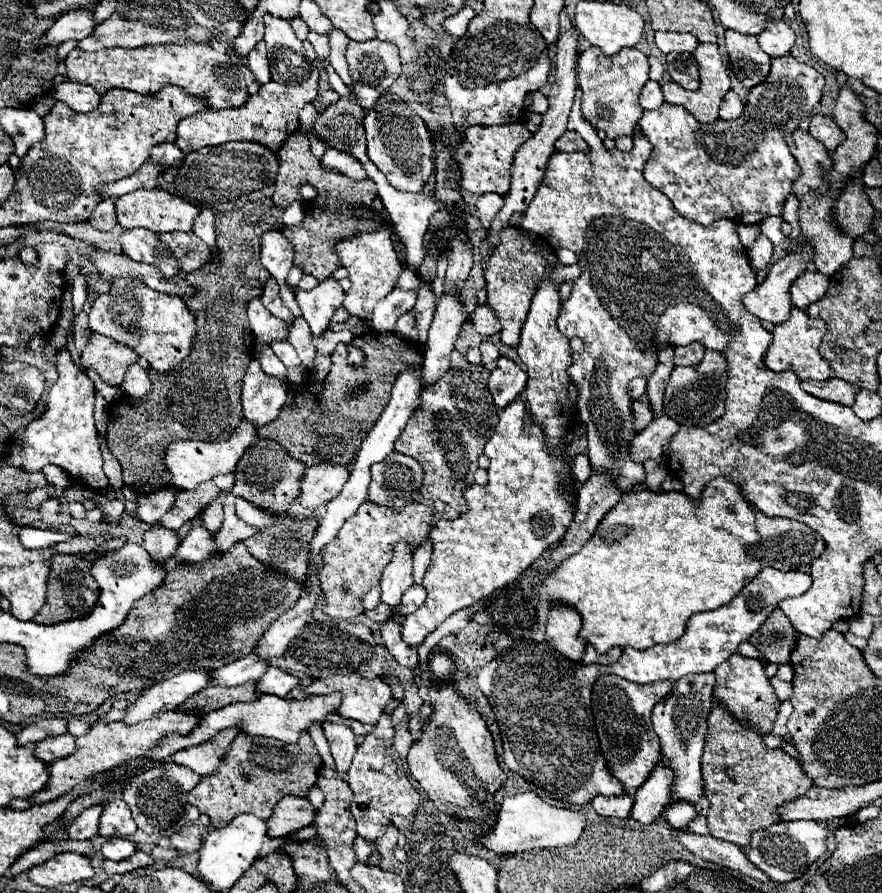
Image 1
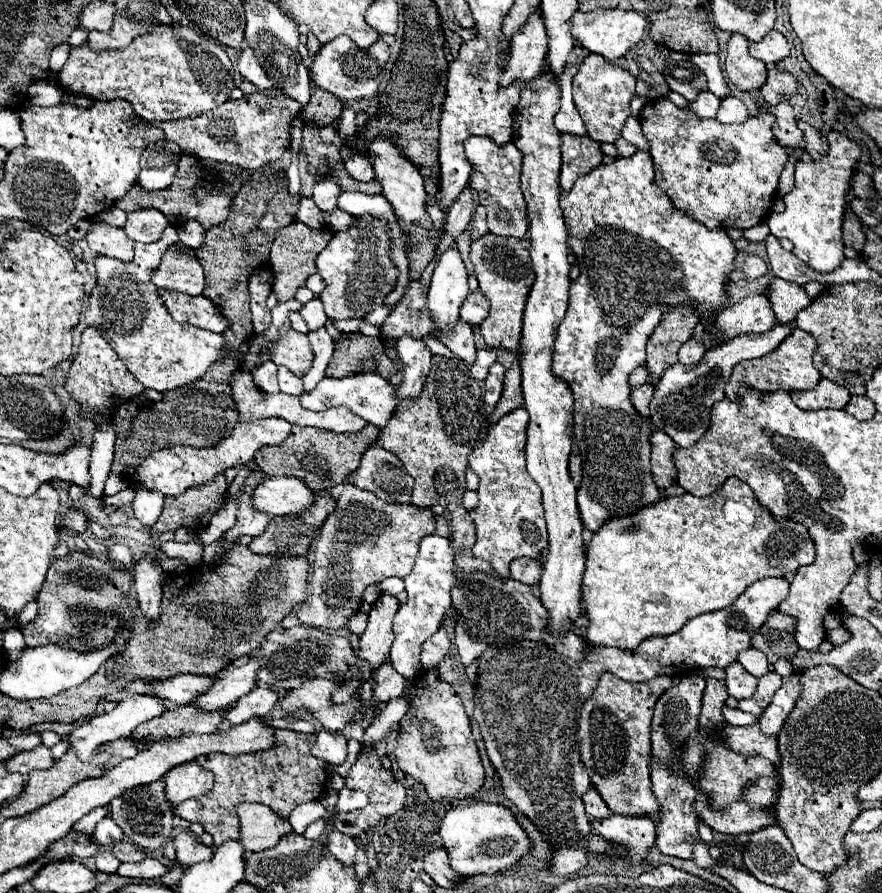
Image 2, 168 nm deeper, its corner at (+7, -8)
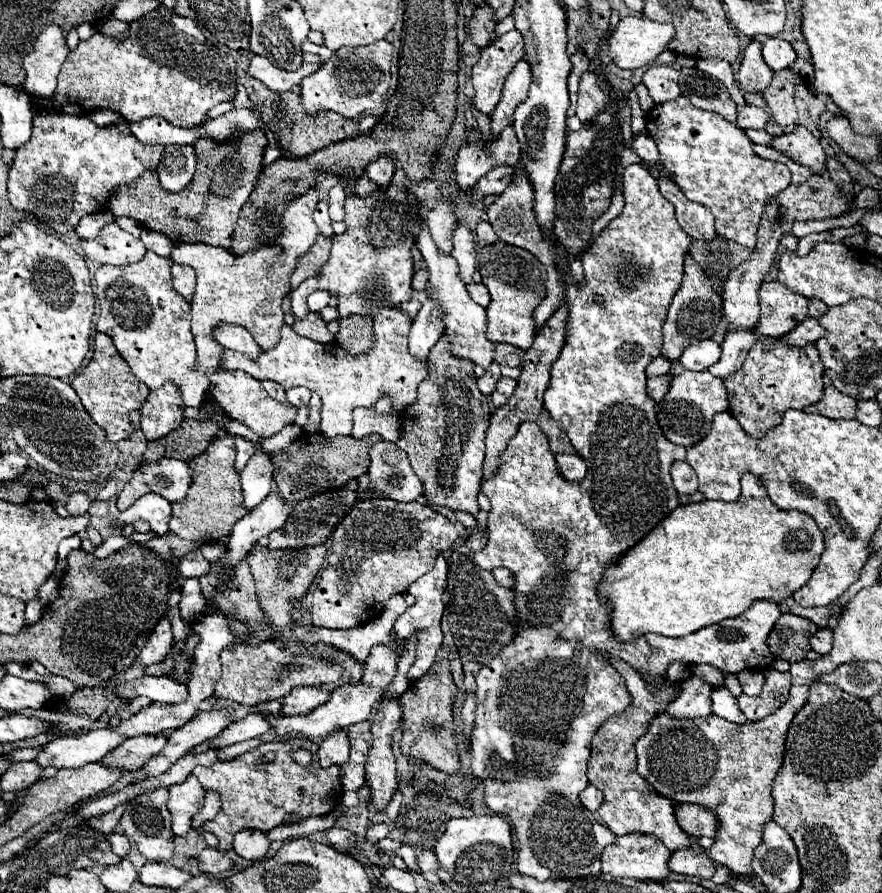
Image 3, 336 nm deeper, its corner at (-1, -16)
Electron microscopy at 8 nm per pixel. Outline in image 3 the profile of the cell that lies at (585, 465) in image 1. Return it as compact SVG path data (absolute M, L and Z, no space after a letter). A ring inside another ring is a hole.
M559 454L557 456L557 468L567 480L583 480L585 476L585 462L579 456L569 456L569 454Z

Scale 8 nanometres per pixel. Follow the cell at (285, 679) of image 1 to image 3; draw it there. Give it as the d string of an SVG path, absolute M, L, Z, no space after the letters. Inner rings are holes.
M249 714L245 716L243 720L239 720L237 724L229 724L221 734L217 734L215 738L211 740L205 740L203 744L195 746L191 752L195 754L201 754L201 752L207 752L209 748L215 750L215 748L223 748L223 746L231 746L235 742L243 742L243 740L251 740L251 738L257 738L261 734L265 734L271 726L267 724L267 720L263 720L261 714Z

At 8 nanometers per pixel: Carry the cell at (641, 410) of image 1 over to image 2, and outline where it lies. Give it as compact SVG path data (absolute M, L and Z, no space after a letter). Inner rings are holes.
M643 384L639 388L635 388L631 392L631 404L635 406L635 410L645 418L649 420L649 402L651 402L651 396L653 396L653 388L651 384Z

